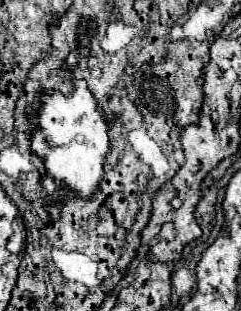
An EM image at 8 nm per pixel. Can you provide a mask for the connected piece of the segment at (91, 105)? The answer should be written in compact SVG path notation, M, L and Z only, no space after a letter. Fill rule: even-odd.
M75 80L75 92L69 98L59 92L43 94L39 116L33 118L29 114L29 120L39 124L39 130L31 138L31 150L45 160L49 176L43 178L43 186L47 190L47 198L63 200L75 192L81 198L89 198L103 176L101 166L105 154L109 152L109 138L107 122L103 120L103 114L97 108L85 80ZM61 186L69 186L69 190L61 190Z

